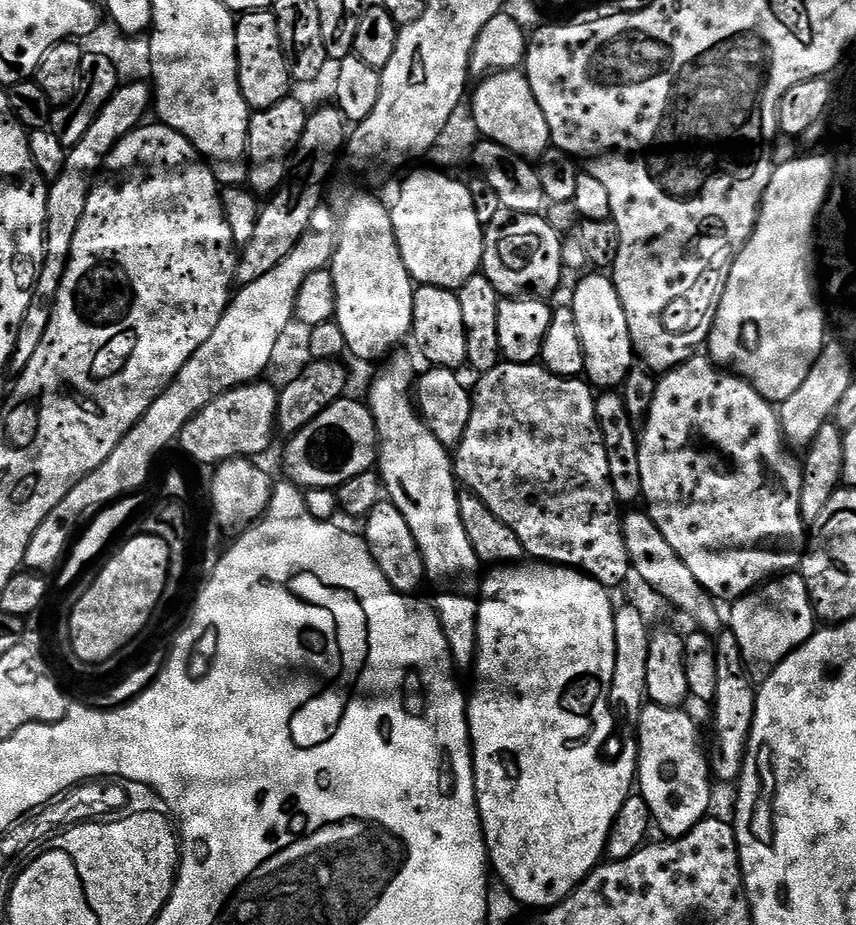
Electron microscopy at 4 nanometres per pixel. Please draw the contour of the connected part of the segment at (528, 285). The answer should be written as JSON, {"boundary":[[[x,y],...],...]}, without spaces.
{"boundary":[[[501,210],[484,229],[484,262],[482,275],[504,298],[548,298],[560,284],[560,272],[565,271],[562,258],[561,233],[555,232],[543,215],[530,212]]]}

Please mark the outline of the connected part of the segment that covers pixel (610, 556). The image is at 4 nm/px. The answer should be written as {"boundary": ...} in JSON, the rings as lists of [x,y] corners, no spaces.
{"boundary":[[[501,362],[494,366],[494,370],[487,372],[486,378],[477,380],[480,381],[477,382],[476,388],[474,387],[472,392],[470,422],[462,442],[457,444],[454,449],[454,467],[457,481],[467,491],[473,492],[478,498],[482,498],[482,502],[486,502],[486,506],[490,510],[490,514],[494,514],[494,518],[506,522],[506,526],[510,526],[510,530],[514,530],[518,542],[522,542],[525,553],[533,561],[553,566],[575,568],[591,576],[593,580],[598,581],[605,588],[615,590],[627,576],[630,576],[630,565],[626,542],[624,541],[624,521],[621,509],[615,503],[612,503],[613,505],[604,504],[607,500],[611,501],[613,499],[612,483],[610,482],[610,462],[606,458],[606,446],[602,438],[600,423],[596,417],[596,396],[594,395],[593,385],[584,378],[555,376],[549,368],[544,367],[539,362],[530,364]]]}

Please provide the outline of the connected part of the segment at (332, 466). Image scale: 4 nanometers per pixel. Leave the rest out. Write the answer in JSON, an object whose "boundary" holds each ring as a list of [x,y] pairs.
{"boundary":[[[341,398],[332,403],[310,426],[302,429],[298,435],[287,441],[288,449],[284,452],[284,468],[288,471],[287,479],[301,489],[330,488],[338,489],[350,478],[354,478],[363,472],[373,471],[378,460],[378,437],[376,435],[376,423],[372,417],[372,410],[367,403]]]}

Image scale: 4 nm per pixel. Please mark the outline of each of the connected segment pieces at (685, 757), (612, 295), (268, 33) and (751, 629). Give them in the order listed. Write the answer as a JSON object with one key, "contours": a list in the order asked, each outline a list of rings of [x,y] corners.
{"contours":[[[[651,702],[645,703],[638,721],[638,727],[640,727],[640,740],[638,739],[638,794],[648,804],[655,831],[660,831],[664,835],[661,837],[667,838],[669,841],[681,840],[683,836],[690,834],[694,830],[694,826],[698,826],[706,819],[711,813],[708,811],[712,808],[712,784],[714,785],[714,777],[710,771],[709,753],[706,751],[706,748],[704,752],[704,744],[700,741],[700,728],[696,725],[695,718],[688,713],[688,710],[684,708],[667,708]]],[[[588,275],[579,277],[580,285],[570,300],[574,322],[578,322],[578,334],[582,334],[582,350],[586,354],[584,370],[587,379],[597,389],[616,390],[623,385],[634,367],[634,349],[632,335],[626,326],[626,310],[622,310],[622,302],[618,298],[618,290],[612,284],[611,275]]],[[[270,10],[246,12],[237,19],[236,61],[238,62],[238,82],[249,109],[269,108],[289,99],[291,92],[288,91],[294,88],[294,81],[286,66],[276,16]]],[[[799,574],[777,576],[755,592],[735,601],[731,608],[730,631],[738,638],[738,646],[742,646],[749,673],[756,678],[769,676],[791,652],[801,648],[818,628],[808,587]]]]}

